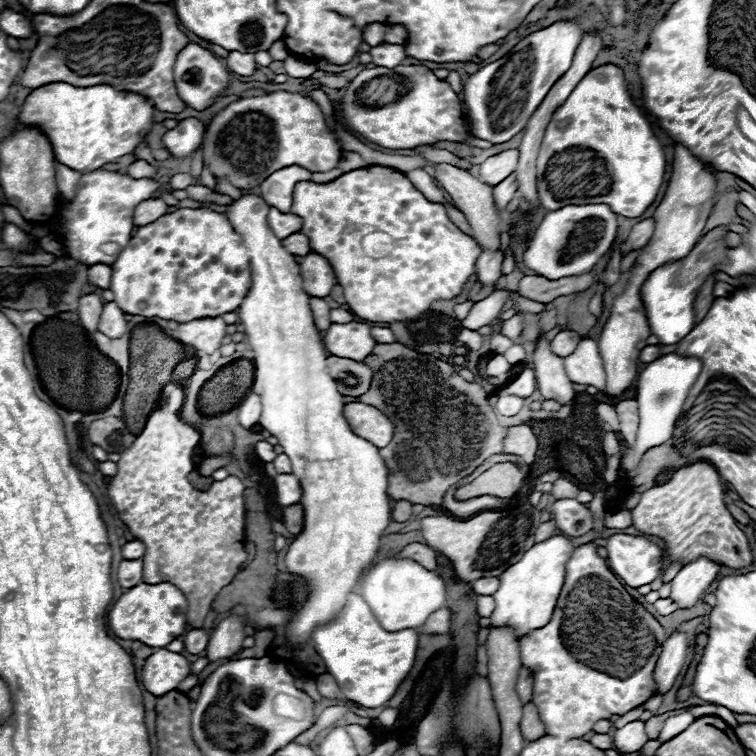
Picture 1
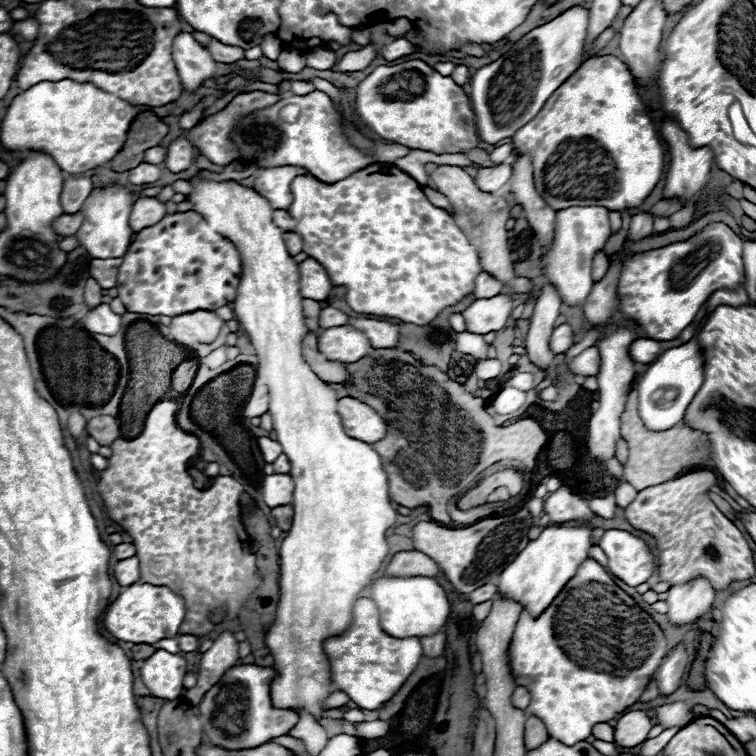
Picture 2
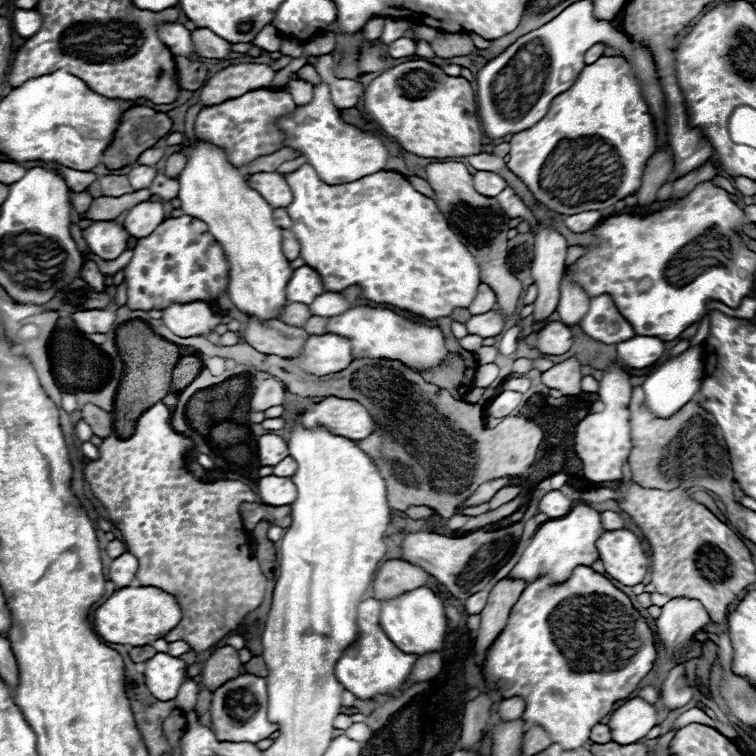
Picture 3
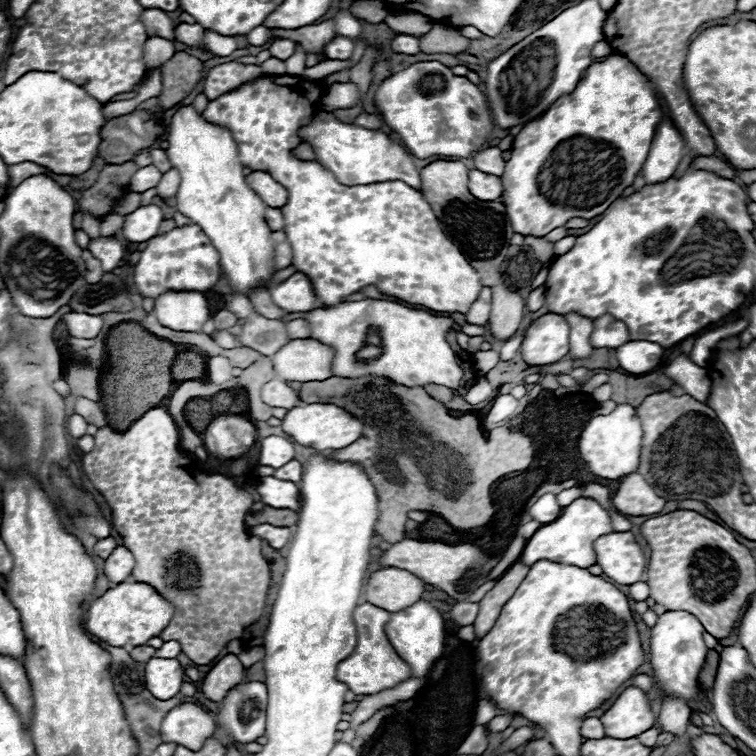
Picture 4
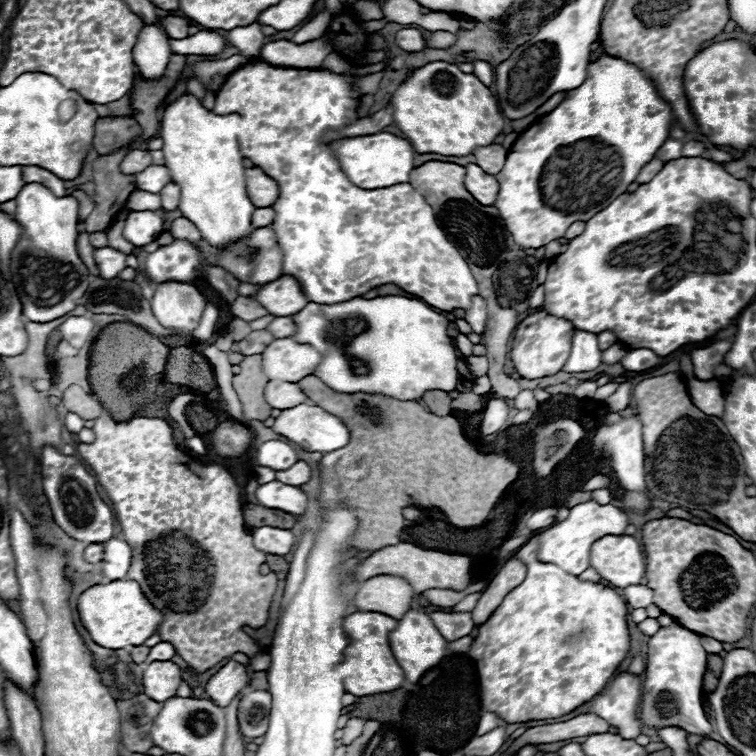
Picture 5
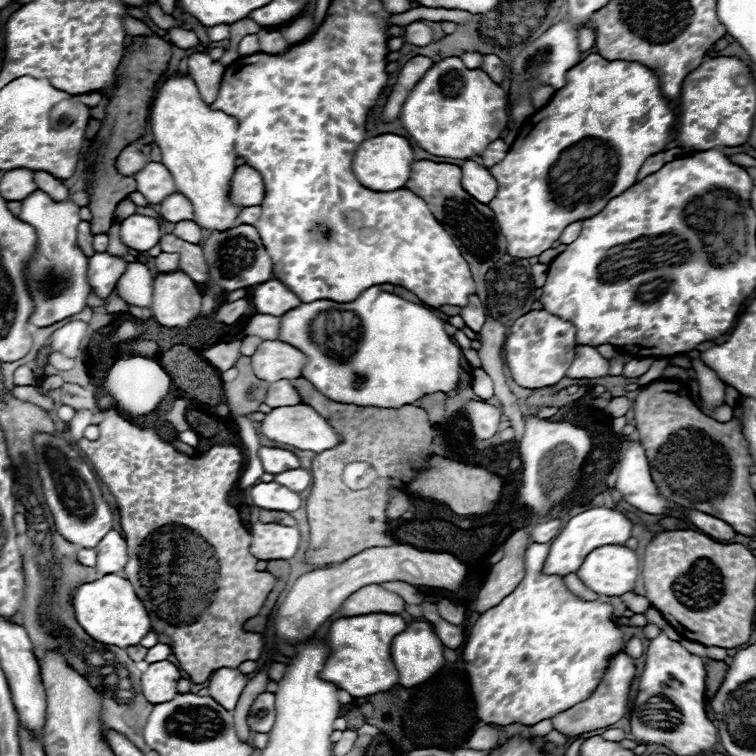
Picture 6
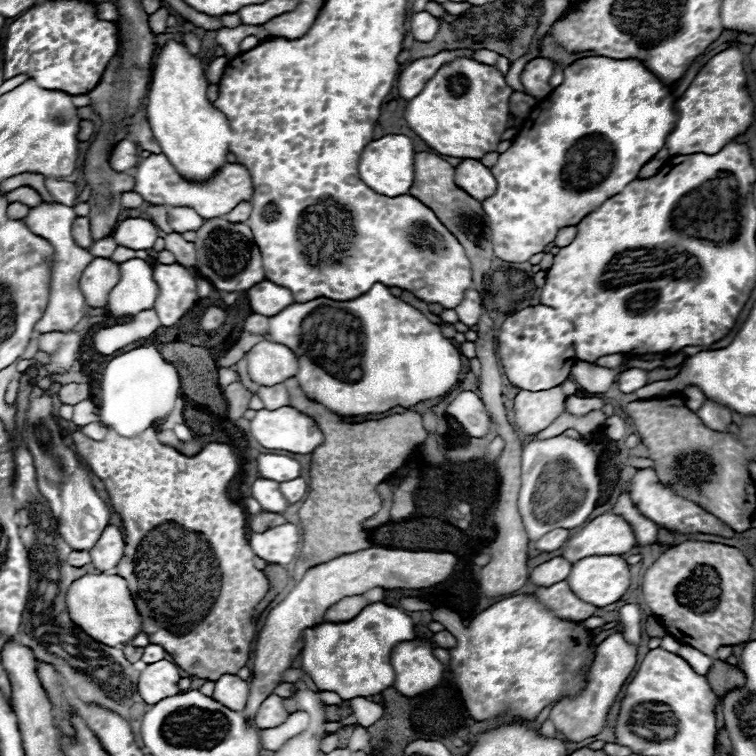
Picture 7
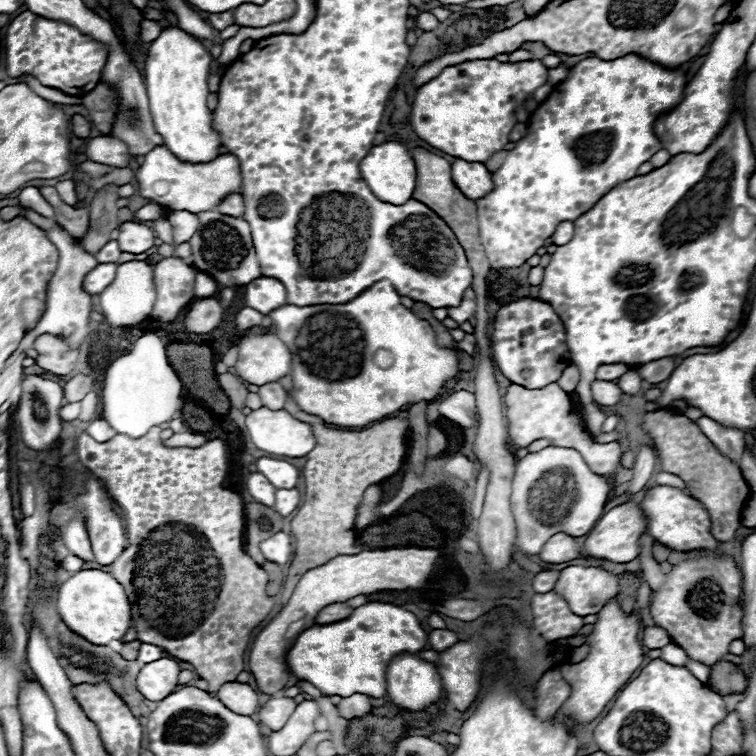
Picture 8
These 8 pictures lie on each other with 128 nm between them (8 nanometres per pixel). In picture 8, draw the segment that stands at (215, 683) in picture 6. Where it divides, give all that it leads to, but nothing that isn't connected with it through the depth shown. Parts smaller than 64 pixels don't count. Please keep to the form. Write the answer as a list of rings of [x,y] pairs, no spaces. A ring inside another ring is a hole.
[[[226,682],[220,686],[220,690],[214,696],[222,704],[226,704],[226,708],[230,708],[232,712],[238,712],[242,716],[252,716],[260,708],[258,706],[258,692],[248,684]]]

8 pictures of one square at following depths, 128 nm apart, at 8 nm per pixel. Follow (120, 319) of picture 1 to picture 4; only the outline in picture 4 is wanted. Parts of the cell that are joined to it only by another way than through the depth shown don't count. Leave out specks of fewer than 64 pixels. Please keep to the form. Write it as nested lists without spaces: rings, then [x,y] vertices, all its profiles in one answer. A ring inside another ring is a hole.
[[[70,312],[64,316],[70,336],[74,338],[96,338],[104,326],[102,316],[82,314],[82,312]]]

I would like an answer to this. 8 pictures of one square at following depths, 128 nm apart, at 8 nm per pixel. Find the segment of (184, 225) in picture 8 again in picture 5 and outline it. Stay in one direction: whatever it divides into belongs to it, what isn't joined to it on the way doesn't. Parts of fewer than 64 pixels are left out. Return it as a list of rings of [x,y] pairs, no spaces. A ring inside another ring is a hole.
[[[168,182],[162,188],[160,196],[162,196],[162,208],[168,210],[168,212],[172,212],[172,210],[178,208],[178,202],[180,202],[180,186],[176,182]]]

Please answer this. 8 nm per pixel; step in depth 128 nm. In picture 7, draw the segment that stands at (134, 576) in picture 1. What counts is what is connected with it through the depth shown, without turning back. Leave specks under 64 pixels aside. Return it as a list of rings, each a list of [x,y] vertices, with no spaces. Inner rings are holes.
[[[106,526],[98,544],[90,550],[92,554],[92,564],[104,572],[104,570],[110,570],[110,568],[116,568],[120,558],[124,556],[124,534],[120,528],[116,526]]]

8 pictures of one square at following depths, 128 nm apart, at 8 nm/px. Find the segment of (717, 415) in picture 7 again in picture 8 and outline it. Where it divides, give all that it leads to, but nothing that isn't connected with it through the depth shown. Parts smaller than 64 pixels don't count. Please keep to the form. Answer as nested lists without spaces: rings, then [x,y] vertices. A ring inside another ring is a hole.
[[[708,416],[698,418],[696,424],[704,432],[704,436],[720,448],[722,454],[730,456],[734,462],[740,462],[742,448],[744,448],[744,432],[742,430],[722,426],[722,424],[718,424],[716,420],[712,420]]]

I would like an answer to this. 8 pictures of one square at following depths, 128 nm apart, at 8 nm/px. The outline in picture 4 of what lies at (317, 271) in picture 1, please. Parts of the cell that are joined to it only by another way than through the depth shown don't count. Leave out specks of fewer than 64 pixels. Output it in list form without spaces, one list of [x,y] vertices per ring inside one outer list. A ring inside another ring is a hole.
[[[296,272],[282,284],[274,286],[270,290],[270,296],[280,308],[286,308],[286,312],[308,312],[318,306],[314,286],[302,272]]]

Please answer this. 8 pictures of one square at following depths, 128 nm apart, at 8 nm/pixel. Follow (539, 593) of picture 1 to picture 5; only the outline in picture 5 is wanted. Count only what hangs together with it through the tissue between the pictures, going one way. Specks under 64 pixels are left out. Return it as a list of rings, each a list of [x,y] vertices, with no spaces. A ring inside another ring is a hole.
[[[594,500],[576,504],[570,508],[570,514],[566,520],[552,524],[550,528],[538,532],[538,538],[540,538],[538,560],[560,564],[566,572],[582,574],[588,568],[588,550],[592,548],[592,544],[606,534],[624,534],[626,524],[628,524],[626,512],[622,512],[620,508],[616,508],[612,504],[602,506]]]

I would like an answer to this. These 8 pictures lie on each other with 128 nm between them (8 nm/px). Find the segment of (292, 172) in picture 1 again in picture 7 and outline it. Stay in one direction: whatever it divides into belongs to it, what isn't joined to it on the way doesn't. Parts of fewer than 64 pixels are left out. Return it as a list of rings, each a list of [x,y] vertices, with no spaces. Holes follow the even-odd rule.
[[[164,154],[148,156],[142,160],[136,168],[136,192],[150,204],[162,204],[162,206],[190,206],[194,208],[204,220],[216,218],[222,214],[228,214],[232,208],[236,208],[240,202],[248,202],[254,194],[254,184],[250,172],[242,164],[226,164],[208,184],[200,186],[194,182],[186,182],[174,166],[166,160]]]

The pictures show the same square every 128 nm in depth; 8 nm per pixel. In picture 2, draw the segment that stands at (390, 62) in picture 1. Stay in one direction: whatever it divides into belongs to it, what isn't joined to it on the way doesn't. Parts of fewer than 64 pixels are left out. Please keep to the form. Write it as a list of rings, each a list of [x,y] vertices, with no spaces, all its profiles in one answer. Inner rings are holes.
[[[400,38],[400,40],[394,40],[394,42],[390,42],[390,44],[386,44],[384,48],[382,48],[382,56],[386,58],[386,60],[398,60],[398,58],[402,58],[402,56],[408,56],[408,54],[412,54],[412,52],[416,52],[416,46],[412,44],[412,42],[408,42],[406,38]]]

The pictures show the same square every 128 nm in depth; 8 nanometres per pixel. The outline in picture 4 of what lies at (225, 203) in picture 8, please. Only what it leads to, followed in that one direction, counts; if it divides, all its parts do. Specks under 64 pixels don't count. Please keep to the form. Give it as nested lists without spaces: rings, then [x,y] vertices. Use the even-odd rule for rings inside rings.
[[[266,208],[266,222],[270,224],[272,230],[282,230],[286,226],[280,208]]]

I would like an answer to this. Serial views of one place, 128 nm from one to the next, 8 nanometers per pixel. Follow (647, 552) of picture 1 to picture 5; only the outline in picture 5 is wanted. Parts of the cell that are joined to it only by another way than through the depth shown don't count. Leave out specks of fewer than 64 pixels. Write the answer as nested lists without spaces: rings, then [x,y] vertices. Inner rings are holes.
[[[604,536],[592,544],[590,566],[614,588],[640,584],[646,558],[634,536]]]

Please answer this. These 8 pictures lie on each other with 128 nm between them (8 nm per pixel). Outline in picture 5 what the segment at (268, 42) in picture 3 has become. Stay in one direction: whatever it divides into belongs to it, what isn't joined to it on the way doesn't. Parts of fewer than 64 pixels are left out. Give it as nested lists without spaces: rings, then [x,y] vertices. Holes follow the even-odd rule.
[[[256,22],[250,26],[228,30],[226,40],[236,46],[242,56],[258,56],[264,46],[264,34],[260,32],[260,24]]]

